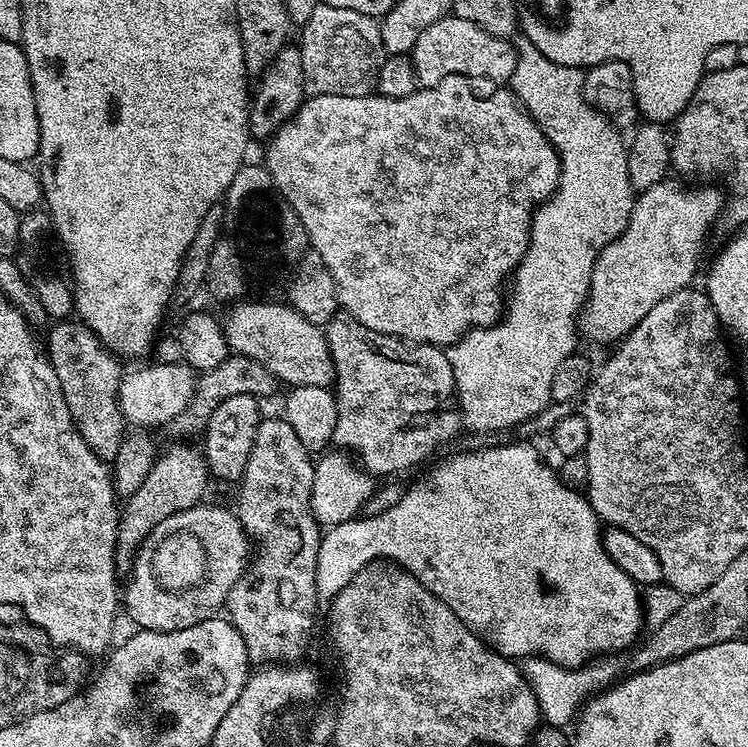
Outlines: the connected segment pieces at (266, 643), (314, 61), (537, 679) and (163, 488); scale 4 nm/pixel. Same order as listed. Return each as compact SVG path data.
M279 415L272 416L269 420L268 417L261 419L258 426L258 434L254 434L254 447L250 449L250 458L246 458L246 470L238 481L240 501L234 505L236 517L240 519L244 533L248 535L251 543L255 545L254 555L251 557L244 573L238 578L238 582L234 582L234 590L230 590L226 605L227 619L231 620L234 627L238 630L238 634L242 634L242 642L246 642L249 661L256 666L264 666L269 662L303 661L300 659L303 658L304 651L307 650L308 643L312 640L312 627L316 624L316 604L318 605L318 597L316 595L316 563L318 562L318 546L320 545L320 537L322 535L321 525L316 523L312 516L312 507L310 506L310 494L314 486L315 469L313 453L308 452L306 446L302 446L302 441L298 438L298 434L294 434L294 430L290 427L290 422L286 422Z
M317 3L314 14L302 26L298 41L302 54L304 90L308 96L371 96L386 53L377 17Z
M608 654L603 658L593 659L587 666L578 668L563 668L560 664L539 658L525 659L522 671L528 677L528 684L538 698L543 723L567 729L579 717L587 701L611 688L621 679L620 659L619 655Z
M172 442L164 453L157 455L152 461L152 469L150 474L146 474L146 482L142 482L142 486L138 486L138 490L134 490L132 496L127 497L125 506L123 505L120 512L120 521L118 522L118 534L116 535L116 571L120 574L127 574L132 571L132 560L136 556L140 543L150 534L150 530L154 530L154 526L158 526L158 522L162 522L166 518L170 518L170 514L181 512L187 508L194 508L197 504L205 499L204 491L210 485L210 473L208 464L204 461L204 453L199 447L196 448L192 442Z

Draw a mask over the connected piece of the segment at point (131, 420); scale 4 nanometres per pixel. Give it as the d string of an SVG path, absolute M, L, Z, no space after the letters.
M183 362L177 364L152 364L149 368L142 368L138 372L121 375L120 385L118 386L118 406L120 412L124 415L125 425L134 427L136 430L148 430L144 428L160 428L171 425L174 418L178 418L178 414L182 414L182 410L186 410L186 406L190 406L190 402L196 397L196 382L198 376L190 365Z

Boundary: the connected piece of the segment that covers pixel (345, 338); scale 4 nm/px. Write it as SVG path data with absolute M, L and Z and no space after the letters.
M343 310L330 318L324 328L324 337L330 346L336 371L334 395L338 422L334 426L332 444L345 453L355 454L365 472L376 478L404 472L422 463L435 448L442 447L456 431L461 431L454 370L445 349L435 348L432 344L410 344L394 336L378 334L378 330L362 326L362 322Z

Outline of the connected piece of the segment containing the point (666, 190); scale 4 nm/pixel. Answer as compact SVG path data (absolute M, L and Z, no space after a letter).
M666 178L635 197L630 222L614 242L599 252L591 272L591 284L584 307L578 317L579 333L598 344L617 343L632 332L634 326L646 318L662 299L689 287L698 266L698 258L716 219L721 219L726 208L726 196L716 188L687 188L676 178Z

